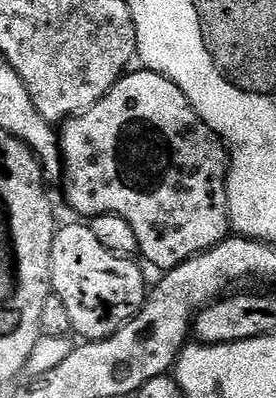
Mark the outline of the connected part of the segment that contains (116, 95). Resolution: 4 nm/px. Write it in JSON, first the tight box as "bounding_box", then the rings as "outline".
{"bounding_box":[59,69,230,272],"outline":[[[133,69],[122,75],[121,80],[94,107],[87,109],[81,115],[75,115],[72,119],[65,120],[59,131],[63,164],[63,188],[65,187],[65,199],[69,202],[70,209],[77,214],[74,216],[85,217],[81,215],[86,215],[86,217],[92,217],[103,213],[115,213],[115,217],[123,217],[123,221],[128,221],[131,224],[131,230],[135,232],[135,238],[139,240],[139,252],[142,256],[145,255],[146,260],[144,259],[144,262],[146,264],[148,264],[147,262],[154,263],[155,266],[161,267],[162,272],[166,272],[173,267],[183,265],[183,261],[187,261],[191,257],[209,251],[215,245],[222,243],[230,234],[229,152],[225,150],[224,143],[211,129],[211,125],[207,125],[207,121],[203,121],[203,117],[199,117],[199,113],[195,113],[191,101],[187,101],[187,97],[179,89],[179,85],[175,85],[170,79],[154,71],[140,70]]]}

